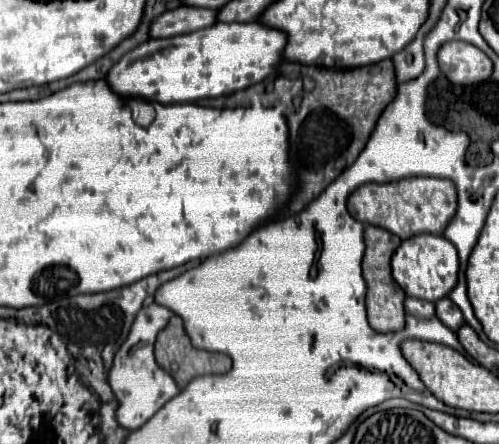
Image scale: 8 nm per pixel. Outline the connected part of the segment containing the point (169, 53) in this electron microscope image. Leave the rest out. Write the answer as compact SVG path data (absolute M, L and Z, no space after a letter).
M217 22L215 26L189 34L143 42L137 50L125 54L109 68L105 82L121 98L141 98L159 104L185 104L201 98L217 98L263 82L283 60L281 52L285 44L287 38L283 32L257 22Z

